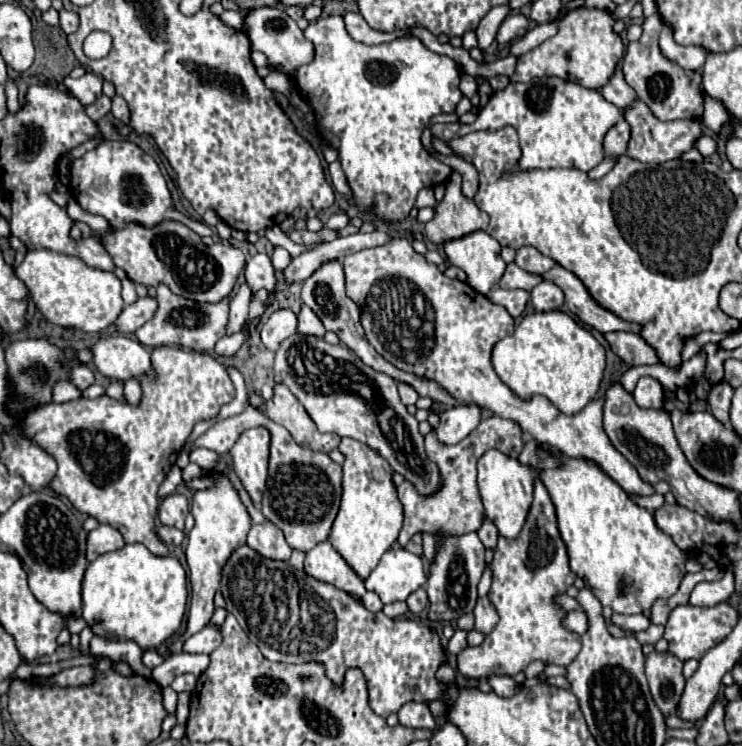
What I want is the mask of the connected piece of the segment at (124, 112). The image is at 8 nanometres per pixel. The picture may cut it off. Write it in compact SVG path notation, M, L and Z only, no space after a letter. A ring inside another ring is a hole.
M118 94L112 98L112 114L114 114L114 118L118 118L122 122L128 122L130 120L130 112L126 108L126 102Z

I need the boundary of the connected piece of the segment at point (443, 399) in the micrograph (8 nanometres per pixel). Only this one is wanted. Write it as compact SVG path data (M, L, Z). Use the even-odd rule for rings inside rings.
M338 260L324 262L302 284L302 294L300 296L302 296L302 302L308 304L318 314L318 318L322 320L322 324L326 326L326 330L336 332L338 338L340 338L340 342L346 344L366 366L370 366L370 368L374 368L378 372L384 372L384 374L392 376L394 380L402 380L402 382L414 386L420 396L430 396L434 402L440 402L440 404L446 404L446 406L456 406L458 404L456 400L450 400L450 396L446 396L446 392L442 392L442 388L438 388L438 384L434 384L430 380L418 380L418 376L410 376L406 372L398 372L398 368L394 368L392 364L386 364L386 360L382 360L382 356L378 356L378 352L374 352L374 348L370 348L370 342L366 340L366 336L362 332L362 326L358 324L358 306L344 292L344 272L342 272L342 264Z

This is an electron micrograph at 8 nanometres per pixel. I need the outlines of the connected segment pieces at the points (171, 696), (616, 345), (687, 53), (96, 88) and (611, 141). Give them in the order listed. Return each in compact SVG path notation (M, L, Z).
M164 688L162 694L164 694L164 708L166 708L166 712L168 712L168 714L174 714L174 712L176 712L178 694L176 694L172 688Z
M610 332L606 334L610 348L618 354L628 366L642 366L642 364L658 364L658 356L644 338L632 332Z
M664 24L662 32L660 32L660 48L664 52L664 56L670 56L670 60L674 60L676 64L680 64L686 70L700 70L708 50L700 48L700 46L680 46L674 42L674 30Z
M86 72L82 78L66 76L62 82L68 88L68 92L74 98L78 98L84 106L92 104L98 96L102 96L102 76L98 76L94 72Z
M620 118L618 124L612 126L604 138L604 152L608 156L622 156L626 154L628 140L630 140L630 126L624 118Z

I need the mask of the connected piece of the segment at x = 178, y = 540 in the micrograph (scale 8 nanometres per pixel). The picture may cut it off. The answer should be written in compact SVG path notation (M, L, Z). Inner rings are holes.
M160 526L158 528L158 536L168 544L168 546L180 546L184 540L184 532L170 528L170 526Z

